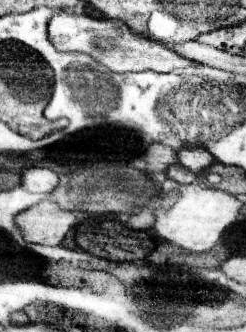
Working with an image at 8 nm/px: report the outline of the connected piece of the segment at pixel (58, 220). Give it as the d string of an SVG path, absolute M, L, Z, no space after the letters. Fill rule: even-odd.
M42 200L16 216L16 226L24 240L46 246L58 246L74 224L74 214L58 208L50 200Z

